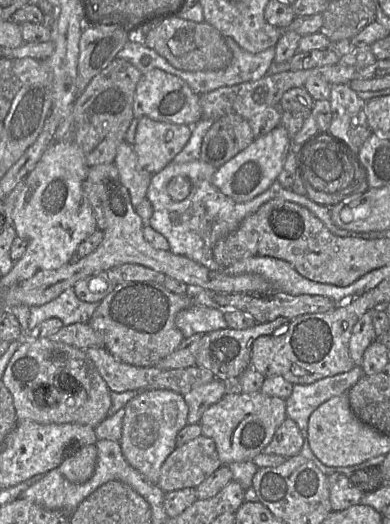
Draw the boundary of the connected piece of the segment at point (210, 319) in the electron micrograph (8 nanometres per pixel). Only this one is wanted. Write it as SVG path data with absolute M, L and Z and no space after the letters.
M192 305L181 310L175 318L175 324L184 338L194 334L205 334L214 330L228 328L224 318L224 309Z

